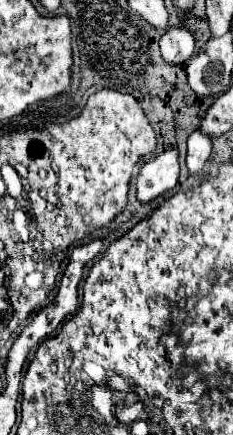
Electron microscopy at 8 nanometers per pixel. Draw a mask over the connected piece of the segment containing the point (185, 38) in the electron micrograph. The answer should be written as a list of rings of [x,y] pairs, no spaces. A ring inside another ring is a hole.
[[[186,26],[168,28],[160,38],[160,52],[164,62],[172,66],[186,64],[194,54],[194,36]]]

